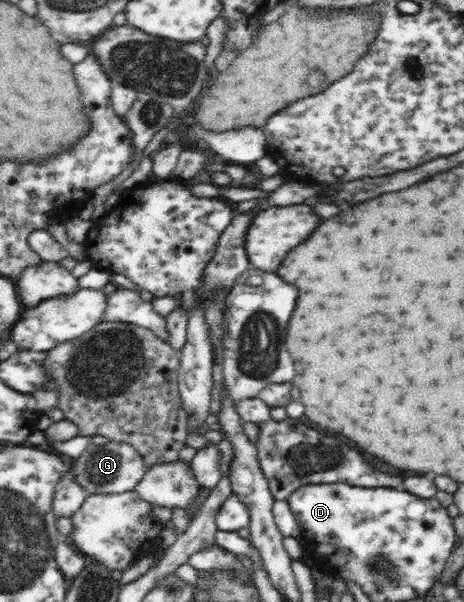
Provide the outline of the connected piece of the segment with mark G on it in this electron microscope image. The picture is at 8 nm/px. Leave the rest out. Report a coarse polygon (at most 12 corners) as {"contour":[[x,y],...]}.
{"contour":[[130,442],[90,444],[71,467],[88,494],[134,490],[148,468]]}

